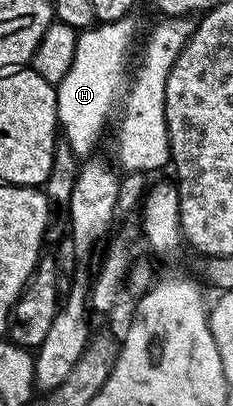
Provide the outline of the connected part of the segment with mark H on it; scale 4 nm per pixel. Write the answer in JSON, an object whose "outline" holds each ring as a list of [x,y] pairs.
{"outline":[[[128,17],[112,23],[99,23],[79,32],[73,65],[69,65],[69,73],[65,73],[63,80],[58,83],[55,93],[62,138],[72,147],[76,156],[87,157],[83,155],[89,154],[103,135],[103,126],[111,115],[115,94],[123,83],[123,66],[127,63],[127,54],[135,39],[133,20]]]}

